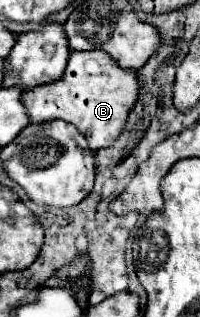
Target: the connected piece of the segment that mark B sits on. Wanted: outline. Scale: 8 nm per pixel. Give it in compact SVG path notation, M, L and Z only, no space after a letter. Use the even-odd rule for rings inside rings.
M71 51L67 69L61 79L37 85L23 93L23 105L27 107L31 123L49 119L63 119L73 123L87 137L91 151L109 147L121 135L127 125L127 117L137 103L139 81L131 69L121 69L117 61L109 59L101 51Z

